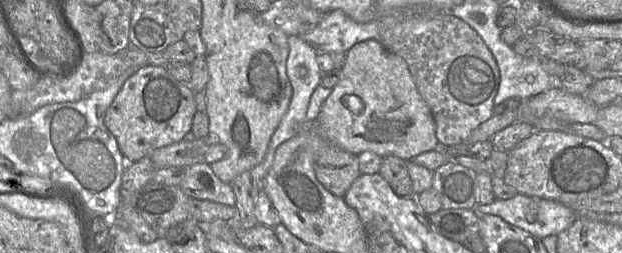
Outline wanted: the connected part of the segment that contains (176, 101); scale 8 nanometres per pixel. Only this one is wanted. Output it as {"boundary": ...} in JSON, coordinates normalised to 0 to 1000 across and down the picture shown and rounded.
{"boundary":[[[236,257],[196,336],[167,458],[167,494],[185,542],[206,644],[215,644],[259,581],[305,545],[315,447],[314,368],[254,257]]]}

